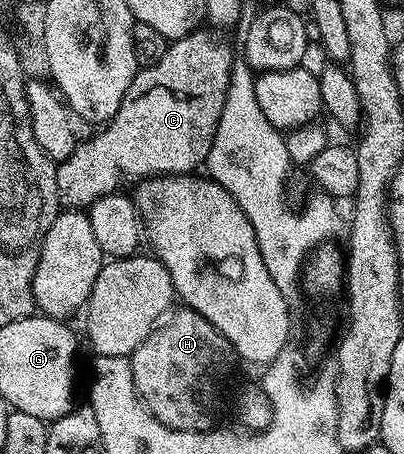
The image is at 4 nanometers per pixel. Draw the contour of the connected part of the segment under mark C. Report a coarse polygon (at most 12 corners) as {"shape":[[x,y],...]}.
{"shape":[[198,29],[141,67],[94,139],[56,164],[88,209],[121,178],[193,173],[235,52]]}

